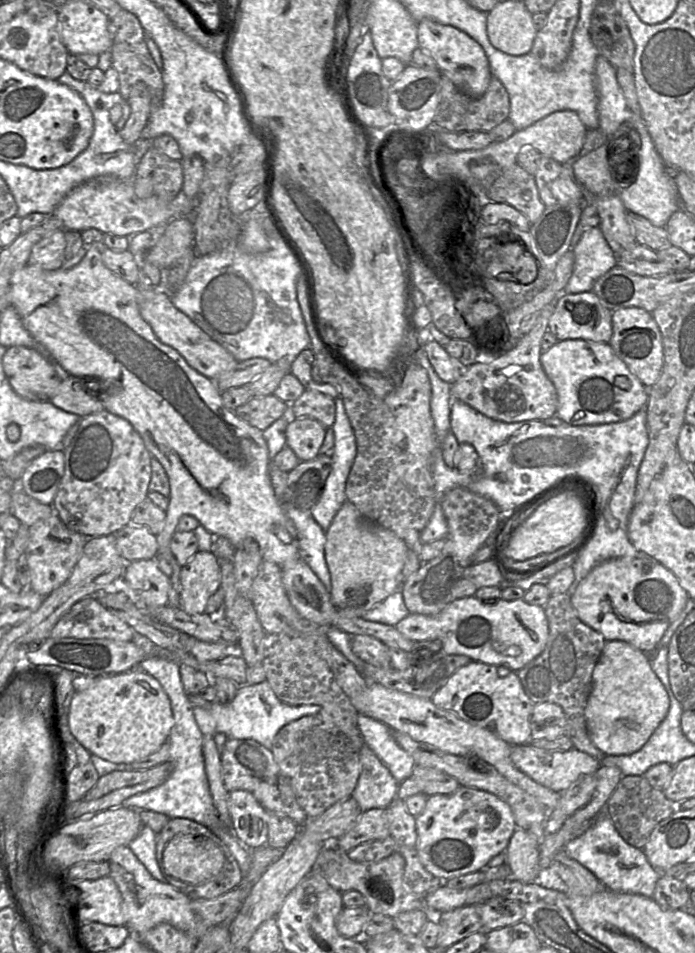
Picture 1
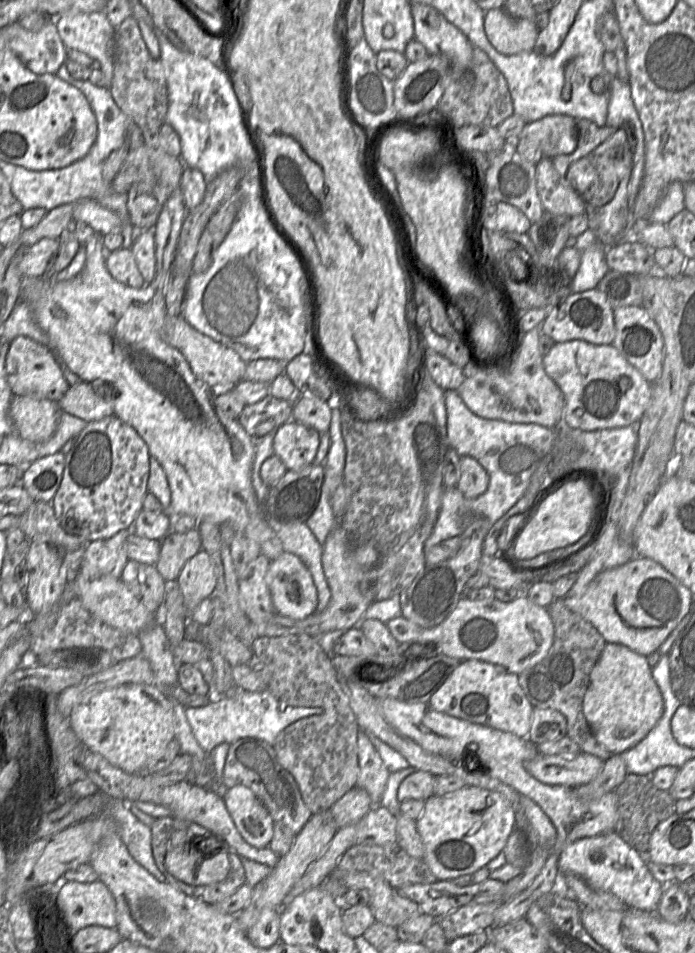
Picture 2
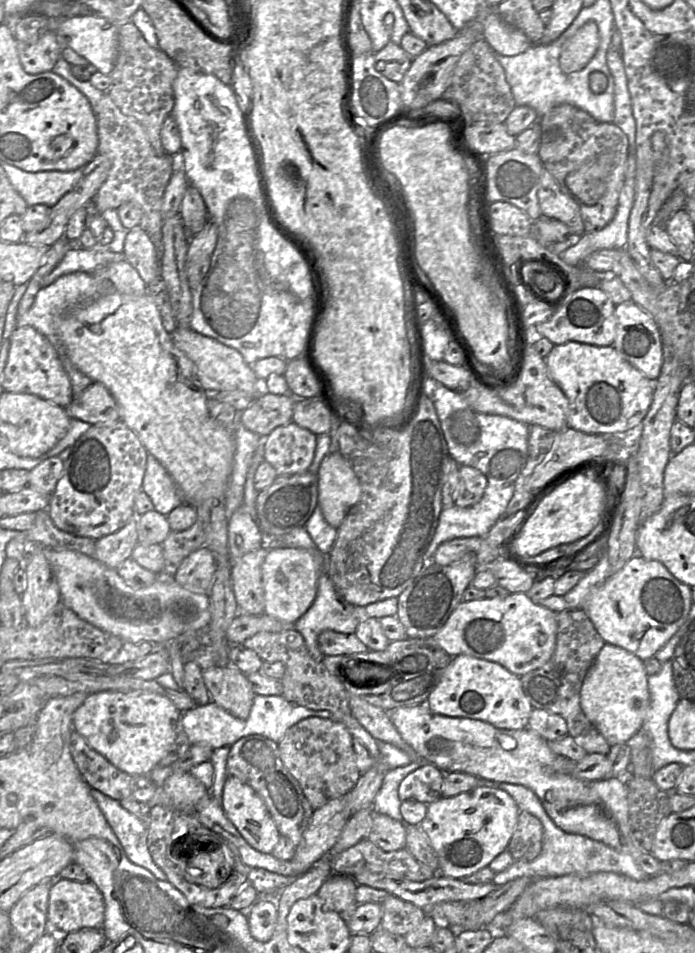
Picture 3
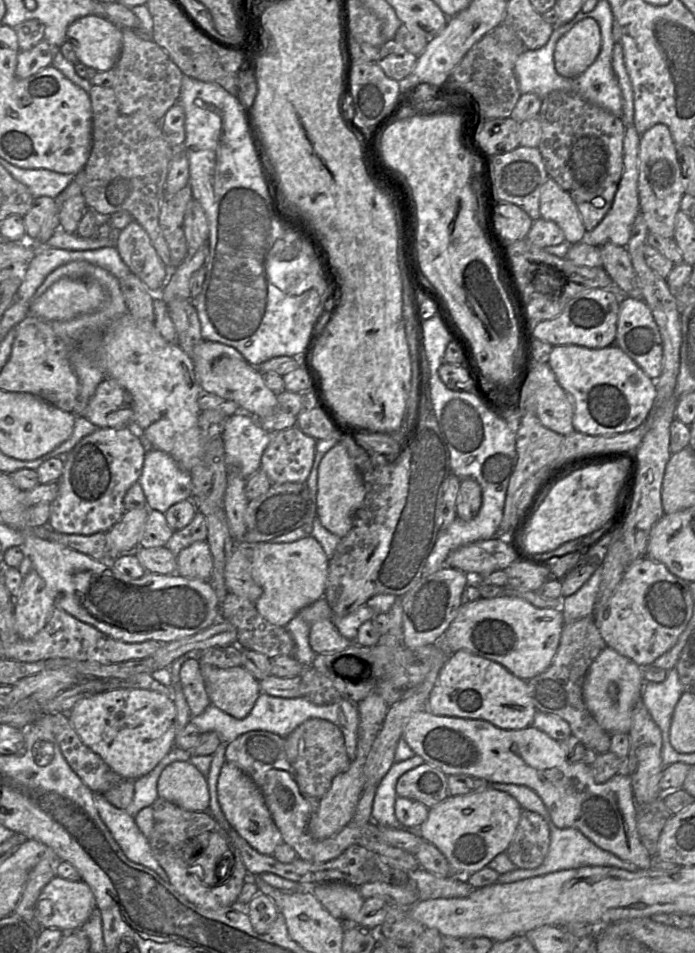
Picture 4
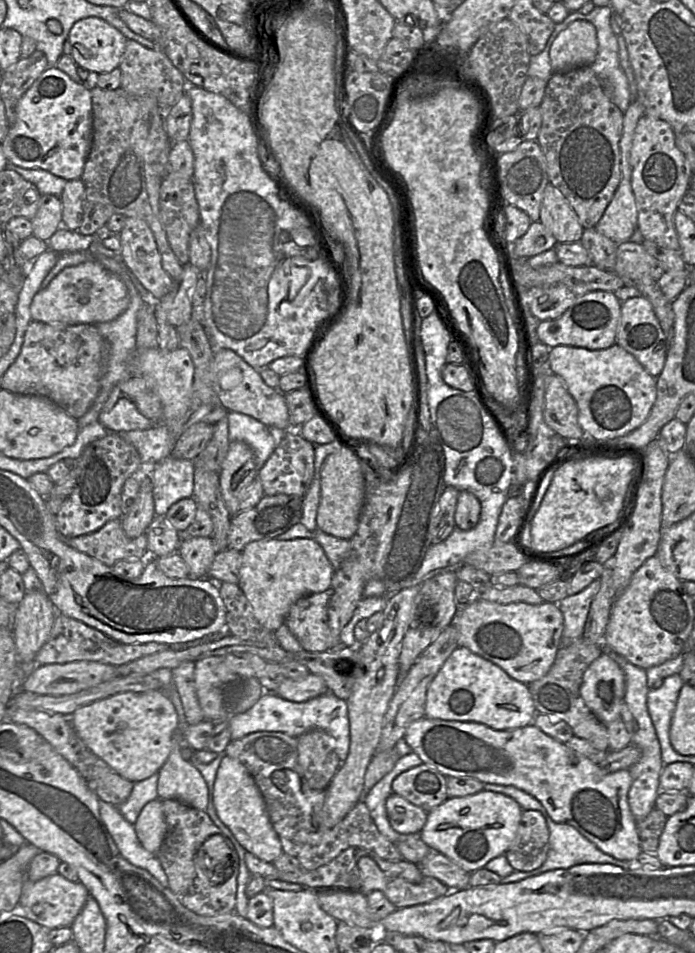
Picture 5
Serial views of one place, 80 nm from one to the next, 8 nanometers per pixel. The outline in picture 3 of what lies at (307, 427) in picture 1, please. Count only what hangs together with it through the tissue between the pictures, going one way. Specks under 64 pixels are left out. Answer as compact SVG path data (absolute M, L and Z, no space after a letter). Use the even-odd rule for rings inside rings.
M290 421L277 427L263 439L263 459L276 470L278 476L302 473L309 469L316 445L317 435Z

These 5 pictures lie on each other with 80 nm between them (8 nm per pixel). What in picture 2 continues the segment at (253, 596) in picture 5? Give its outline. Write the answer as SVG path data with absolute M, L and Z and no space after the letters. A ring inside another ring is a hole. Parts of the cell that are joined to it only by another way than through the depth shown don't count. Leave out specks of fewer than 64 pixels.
M283 552L269 564L266 576L277 615L304 620L317 607L317 589L306 565L300 558Z

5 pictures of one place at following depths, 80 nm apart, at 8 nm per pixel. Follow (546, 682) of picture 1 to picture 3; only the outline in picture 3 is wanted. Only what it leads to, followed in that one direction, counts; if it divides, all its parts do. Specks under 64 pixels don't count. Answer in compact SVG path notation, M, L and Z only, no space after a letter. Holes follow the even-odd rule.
M567 609L558 612L556 613L556 621L557 636L554 653L545 665L520 676L523 691L534 709L545 710L563 717L568 726L569 736L584 748L588 754L598 753L608 755L611 746L588 720L581 708L581 689L583 682L596 656L606 643L583 609Z

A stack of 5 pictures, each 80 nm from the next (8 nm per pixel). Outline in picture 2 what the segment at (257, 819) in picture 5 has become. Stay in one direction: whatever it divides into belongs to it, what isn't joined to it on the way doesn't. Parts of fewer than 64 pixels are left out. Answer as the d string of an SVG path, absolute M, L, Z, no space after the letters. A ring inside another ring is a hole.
M242 786L222 790L222 799L237 831L250 846L269 847L274 821L254 793Z

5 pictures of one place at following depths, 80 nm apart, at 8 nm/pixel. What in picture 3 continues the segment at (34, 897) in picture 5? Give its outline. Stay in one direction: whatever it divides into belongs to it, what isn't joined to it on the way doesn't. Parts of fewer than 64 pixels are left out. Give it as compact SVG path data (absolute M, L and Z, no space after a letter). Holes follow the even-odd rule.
M56 877L52 881L47 907L48 931L54 931L59 935L66 935L81 929L102 929L104 913L104 897L93 882L78 882L60 877Z

